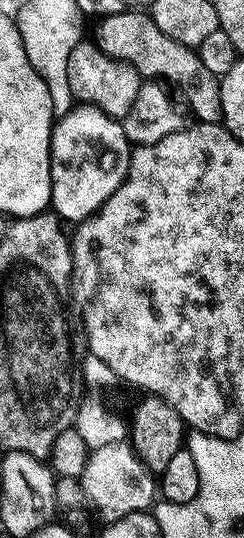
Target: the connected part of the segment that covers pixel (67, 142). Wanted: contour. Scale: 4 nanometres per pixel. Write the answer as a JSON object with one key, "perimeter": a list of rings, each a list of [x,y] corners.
{"perimeter":[[[81,103],[60,114],[49,144],[49,166],[53,180],[52,212],[65,223],[80,223],[93,216],[125,182],[130,152],[131,143],[125,138],[121,121],[109,117],[97,106]]]}

